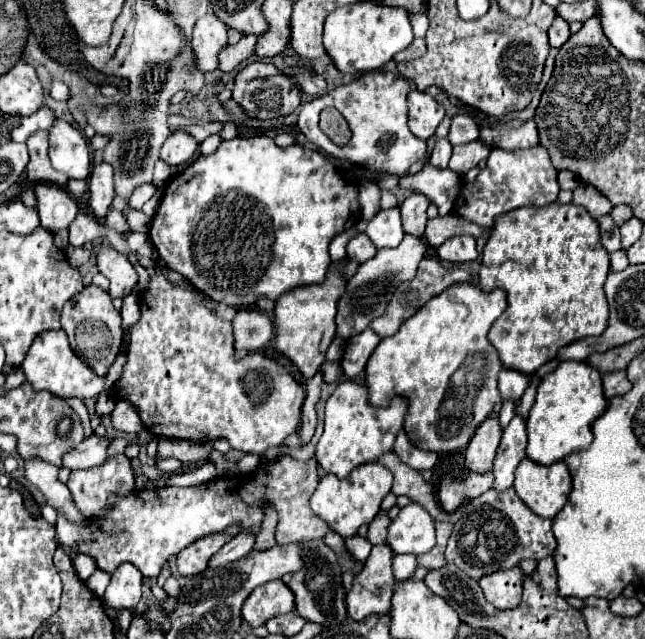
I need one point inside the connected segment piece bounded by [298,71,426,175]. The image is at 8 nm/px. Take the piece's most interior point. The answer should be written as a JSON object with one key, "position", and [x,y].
{"position":[375,107]}

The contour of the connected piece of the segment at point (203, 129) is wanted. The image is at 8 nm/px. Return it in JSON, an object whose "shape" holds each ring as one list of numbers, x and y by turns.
{"shape":[[215,122,205,125,194,125,186,128,184,131,190,133,198,143,201,143,208,136,220,133,223,127,224,125,222,123]]}

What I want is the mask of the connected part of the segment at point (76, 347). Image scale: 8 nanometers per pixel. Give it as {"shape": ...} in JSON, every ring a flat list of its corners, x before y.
{"shape":[[94,285,84,287,84,291,74,295,66,303,66,307,62,311,62,329,68,335,72,351,92,371,96,371,96,375,104,377,108,373,110,365,114,363,116,355,120,353,120,345,122,345,122,317,114,309,112,297,106,291,102,291,100,287,94,287]]}

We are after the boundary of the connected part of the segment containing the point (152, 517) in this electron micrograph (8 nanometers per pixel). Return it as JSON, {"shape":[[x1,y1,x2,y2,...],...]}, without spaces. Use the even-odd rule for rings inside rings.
{"shape":[[278,455,272,461,260,463,254,473,212,479,208,483,192,487,162,487,158,491,136,491,114,503,106,515,90,519,84,529,68,523,58,511,56,535,62,547,76,547,78,553,86,553,96,559,96,565,112,573,120,563,128,561,138,567,144,577,156,577,162,565,178,555,190,543,214,535,226,533,232,523,240,525,240,533,258,535,266,517,264,507,272,507,278,513,276,545,290,541,310,541,312,537,324,537,330,525,310,509,310,495,320,483,318,463,314,457,298,461,290,455]]}

